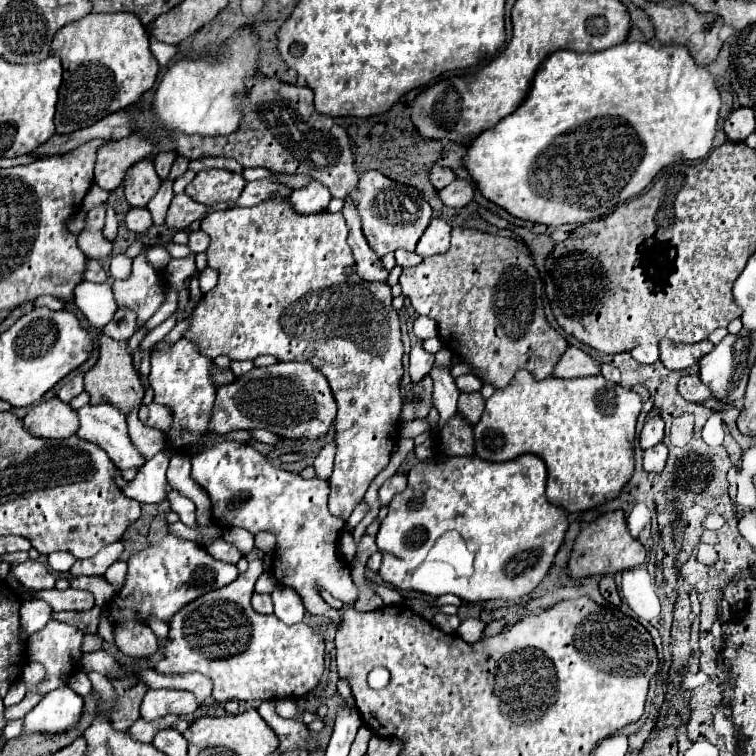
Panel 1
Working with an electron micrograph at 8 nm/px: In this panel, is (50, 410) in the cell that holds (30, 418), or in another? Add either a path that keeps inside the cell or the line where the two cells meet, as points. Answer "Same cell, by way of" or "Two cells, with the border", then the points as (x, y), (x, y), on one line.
Same cell, by way of (40, 415)

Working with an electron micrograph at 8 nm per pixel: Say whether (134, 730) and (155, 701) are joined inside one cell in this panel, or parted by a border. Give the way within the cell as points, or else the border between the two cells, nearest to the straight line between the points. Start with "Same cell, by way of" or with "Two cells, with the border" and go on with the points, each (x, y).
Two cells, with the border (141, 718), (145, 719), (145, 721), (154, 721), (155, 719), (160, 719), (161, 717), (170, 714), (173, 714), (178, 718)

